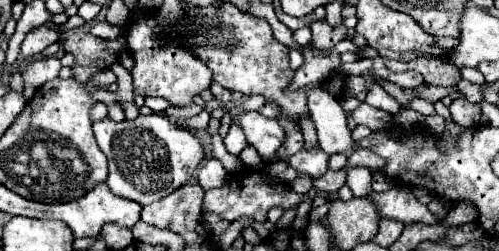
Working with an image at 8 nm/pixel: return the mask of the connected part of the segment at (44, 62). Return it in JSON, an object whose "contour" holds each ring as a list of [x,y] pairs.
{"contour":[[[58,57],[40,59],[40,61],[34,61],[32,65],[22,67],[24,77],[26,77],[26,89],[24,89],[26,101],[32,101],[32,95],[34,95],[34,91],[38,87],[42,87],[46,81],[58,77],[60,69],[62,69],[62,65],[60,65],[60,59]]]}

